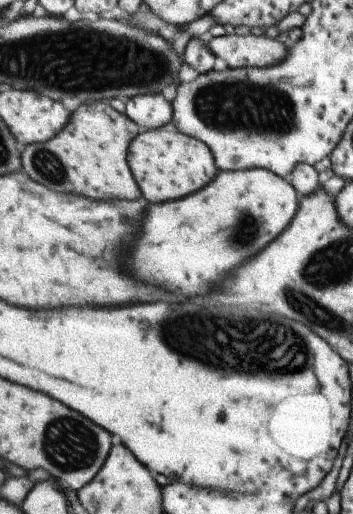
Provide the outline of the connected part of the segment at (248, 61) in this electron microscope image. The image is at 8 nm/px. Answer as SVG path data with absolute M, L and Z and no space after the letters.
M234 33L222 37L204 36L204 38L206 45L209 47L209 50L214 54L215 58L218 56L219 58L225 60L225 62L231 69L236 69L239 67L255 67L255 68L270 67L279 64L283 60L283 57L286 55L287 52L285 45L277 41L275 37L269 38L265 35L255 36L249 33L248 35L243 36L243 35L236 35Z

